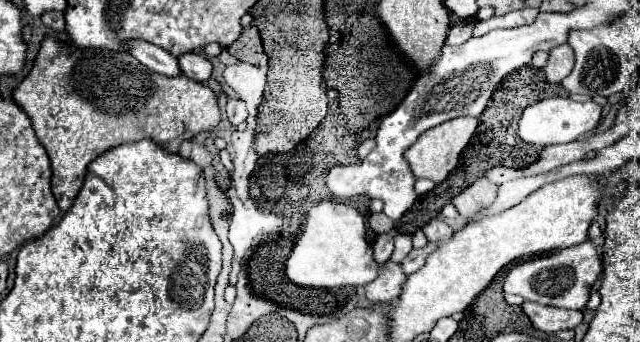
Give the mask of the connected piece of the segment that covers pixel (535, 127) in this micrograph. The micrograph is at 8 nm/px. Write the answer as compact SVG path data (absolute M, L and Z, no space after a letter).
M545 98L541 104L527 106L521 120L519 120L519 138L527 144L535 146L551 146L551 144L565 144L579 140L581 136L593 132L597 124L601 122L601 106L593 100L587 102L575 102L569 98Z

